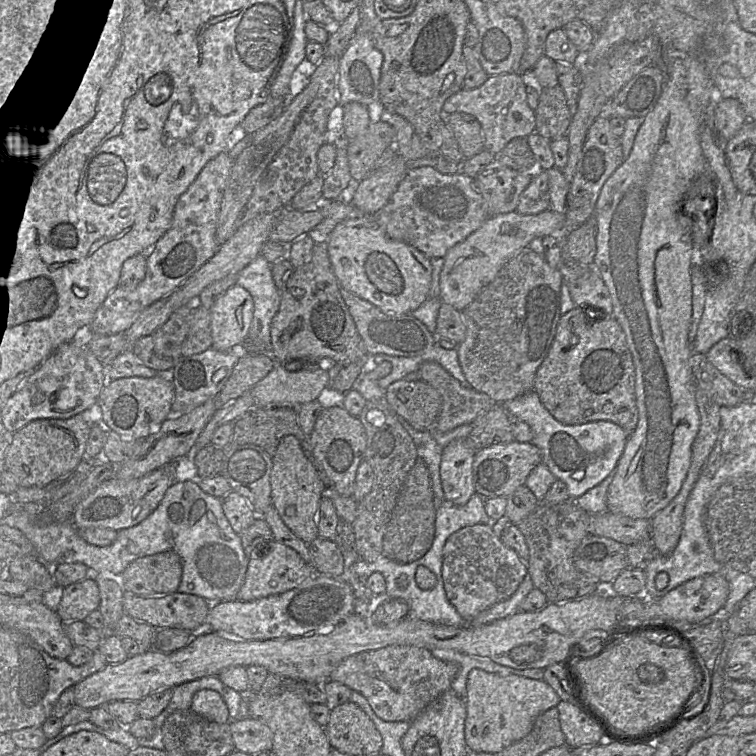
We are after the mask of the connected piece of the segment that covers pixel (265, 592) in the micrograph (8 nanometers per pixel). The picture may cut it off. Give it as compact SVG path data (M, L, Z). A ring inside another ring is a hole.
M272 540L271 551L265 558L248 560L244 582L237 593L236 599L253 601L267 596L282 594L300 586L315 574L313 566L307 564L294 549Z

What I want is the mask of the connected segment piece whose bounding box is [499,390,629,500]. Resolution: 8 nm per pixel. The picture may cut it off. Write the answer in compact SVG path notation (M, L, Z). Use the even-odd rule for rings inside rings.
M534 390L499 404L504 406L511 417L516 417L530 426L533 432L532 443L539 448L542 462L557 480L566 484L571 500L577 499L614 472L629 438L629 434L623 428L610 421L600 420L576 425L566 425L559 422L544 407Z

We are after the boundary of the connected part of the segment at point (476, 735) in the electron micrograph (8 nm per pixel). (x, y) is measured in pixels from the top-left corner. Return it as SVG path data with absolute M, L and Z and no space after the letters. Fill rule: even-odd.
M481 669L468 674L465 720L465 740L472 753L498 753L525 737L533 728L537 717L557 707L561 698L542 680L517 675L499 676Z

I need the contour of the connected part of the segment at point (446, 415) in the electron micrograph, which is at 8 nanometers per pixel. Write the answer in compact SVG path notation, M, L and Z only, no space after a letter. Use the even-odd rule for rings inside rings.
M426 361L420 368L421 380L440 394L442 405L435 422L435 430L449 432L463 424L470 424L482 412L497 404L487 394L463 387L439 363Z

